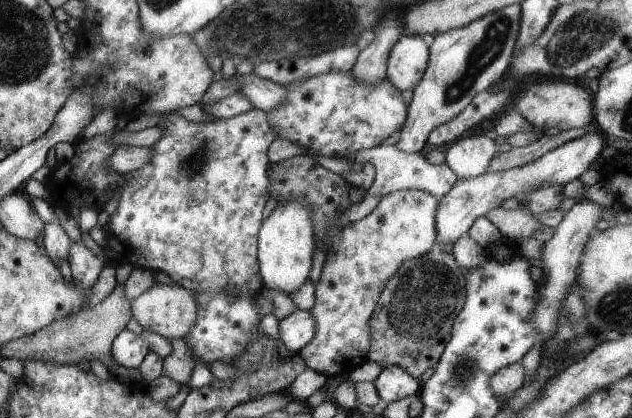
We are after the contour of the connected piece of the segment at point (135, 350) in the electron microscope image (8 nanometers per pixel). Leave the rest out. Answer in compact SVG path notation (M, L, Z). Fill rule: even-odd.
M125 328L116 335L110 347L111 357L127 369L137 369L147 351L141 337Z

